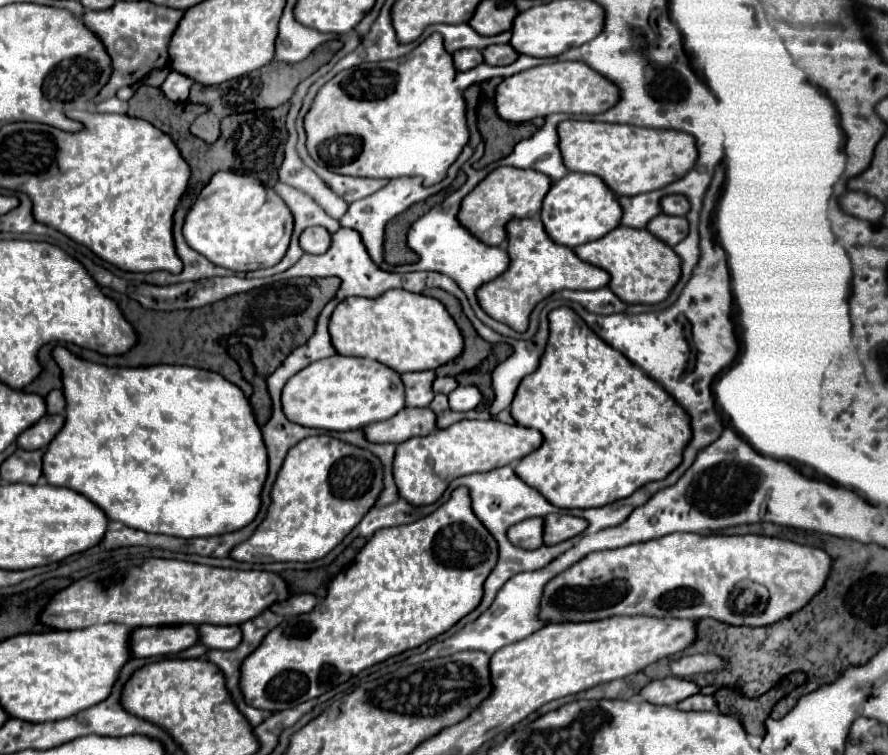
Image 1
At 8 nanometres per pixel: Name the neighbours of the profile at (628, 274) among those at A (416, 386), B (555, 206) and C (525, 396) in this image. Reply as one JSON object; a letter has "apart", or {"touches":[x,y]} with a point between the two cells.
{"A":"apart","B":{"touches":[598,238]},"C":"apart"}

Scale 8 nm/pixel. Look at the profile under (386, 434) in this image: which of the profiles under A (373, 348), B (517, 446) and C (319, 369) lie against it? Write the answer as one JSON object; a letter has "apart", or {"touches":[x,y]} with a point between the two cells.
{"A":"apart","B":{"touches":[416,436]},"C":{"touches":[385,419]}}

